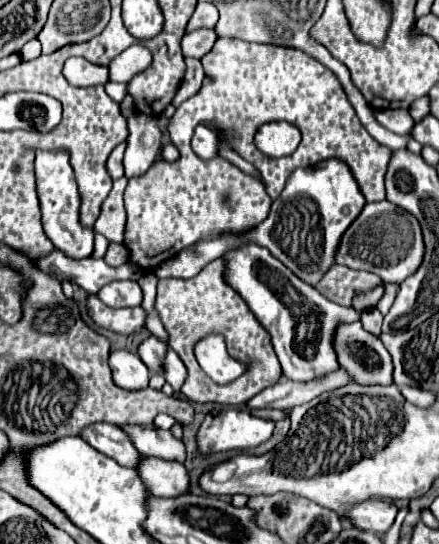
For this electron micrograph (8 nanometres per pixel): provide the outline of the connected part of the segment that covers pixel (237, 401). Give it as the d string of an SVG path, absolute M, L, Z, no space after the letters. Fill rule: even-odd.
M222 258L210 262L198 276L194 278L164 278L158 280L158 294L156 294L156 312L168 332L168 346L182 358L188 368L188 378L182 386L182 394L198 404L216 402L228 406L240 406L258 392L268 386L280 382L280 362L274 354L272 338L268 330L252 316L250 308L242 300L242 296L226 282L224 278L226 262ZM208 334L222 334L228 346L228 354L236 358L240 364L246 364L246 372L236 378L232 384L220 388L212 382L204 370L200 368L198 360L194 358L194 346L206 338Z

